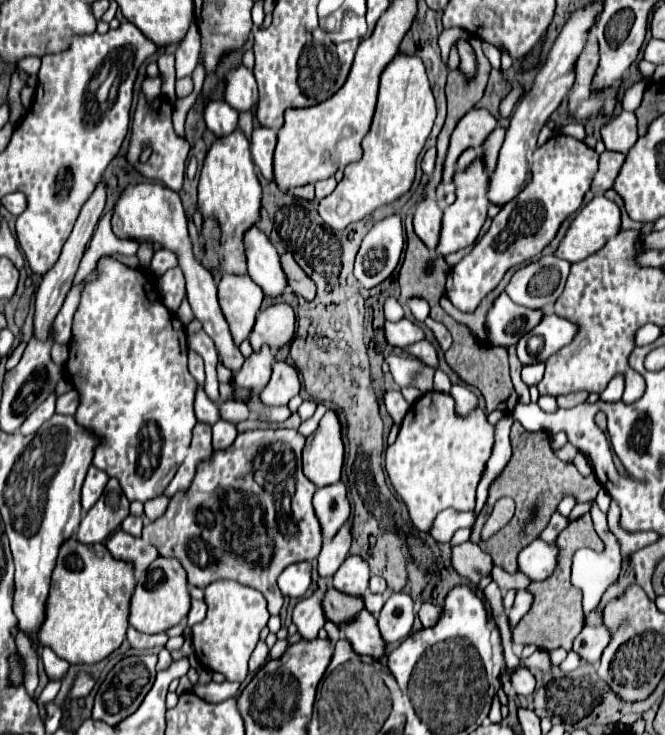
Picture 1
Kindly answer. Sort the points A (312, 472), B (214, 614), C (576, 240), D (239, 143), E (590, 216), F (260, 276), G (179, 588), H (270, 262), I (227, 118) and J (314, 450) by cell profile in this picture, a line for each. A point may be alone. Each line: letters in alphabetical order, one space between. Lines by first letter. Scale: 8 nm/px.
A J
B
C E
D
F H
G
I

